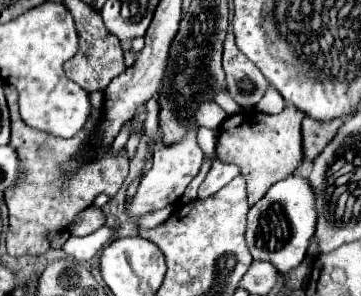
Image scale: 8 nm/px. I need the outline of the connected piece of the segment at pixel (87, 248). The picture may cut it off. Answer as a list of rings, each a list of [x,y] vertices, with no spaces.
[[[102,226],[100,230],[92,232],[90,236],[84,236],[84,238],[68,238],[68,242],[64,244],[64,252],[70,254],[74,260],[90,260],[92,256],[96,256],[110,240],[114,230]]]

